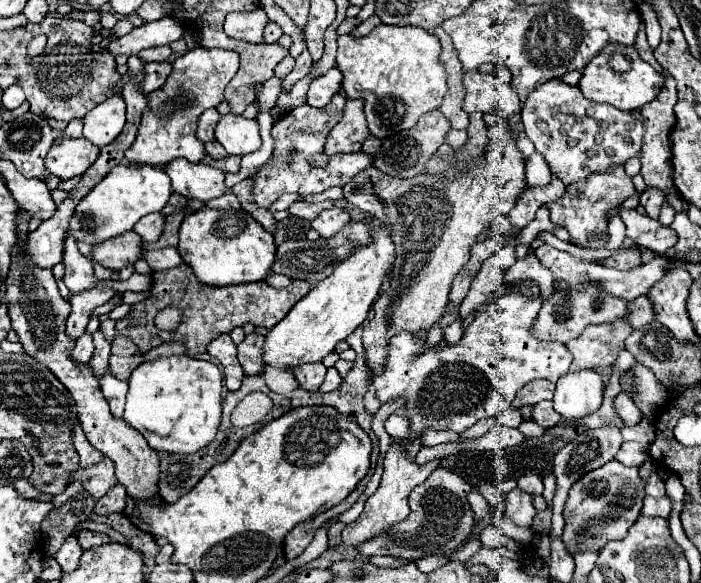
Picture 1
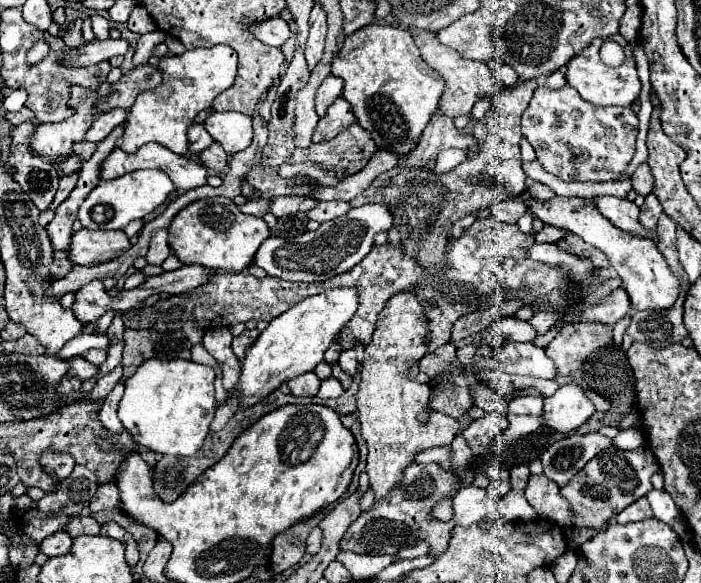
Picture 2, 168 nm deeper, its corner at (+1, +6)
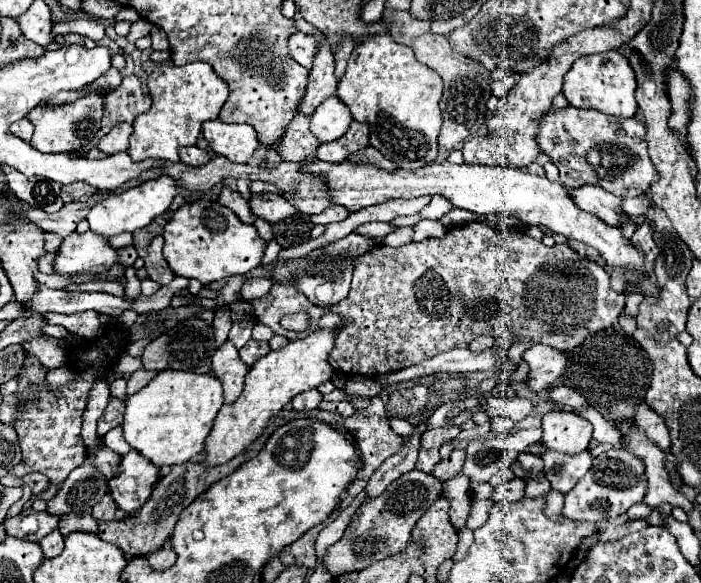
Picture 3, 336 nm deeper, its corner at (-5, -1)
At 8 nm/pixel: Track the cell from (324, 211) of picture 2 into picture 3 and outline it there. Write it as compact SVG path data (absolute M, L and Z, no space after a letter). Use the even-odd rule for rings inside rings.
M331 204L329 208L325 208L321 214L315 214L315 216L311 216L311 222L313 224L329 224L329 222L341 222L341 220L345 220L349 216L349 210L347 208L341 208L341 206L337 206L337 204Z

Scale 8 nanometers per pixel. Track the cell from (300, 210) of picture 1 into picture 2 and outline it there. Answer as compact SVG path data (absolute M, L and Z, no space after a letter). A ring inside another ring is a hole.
M275 197L271 199L271 213L275 217L283 217L289 213L297 213L297 211L311 211L319 201L311 199L311 197Z

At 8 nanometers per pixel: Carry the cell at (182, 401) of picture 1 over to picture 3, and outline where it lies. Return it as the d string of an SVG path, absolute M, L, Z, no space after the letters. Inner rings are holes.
M163 370L145 388L129 396L123 438L157 468L185 464L203 450L205 438L221 406L223 388L217 378L209 374Z

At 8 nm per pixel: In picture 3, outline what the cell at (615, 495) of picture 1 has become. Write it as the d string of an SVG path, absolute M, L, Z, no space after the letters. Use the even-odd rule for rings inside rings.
M611 448L609 452L593 458L593 466L589 468L589 472L565 496L563 516L571 520L591 520L591 522L617 518L625 514L633 504L643 500L645 488L647 488L647 478L643 460L639 460L627 450Z

